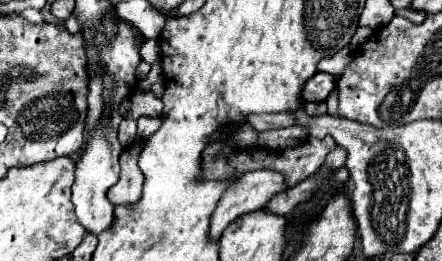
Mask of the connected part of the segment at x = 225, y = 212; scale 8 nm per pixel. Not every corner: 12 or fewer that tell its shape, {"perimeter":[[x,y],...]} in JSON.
{"perimeter":[[250,170],[220,198],[210,234],[264,208],[288,188],[284,174]]}

